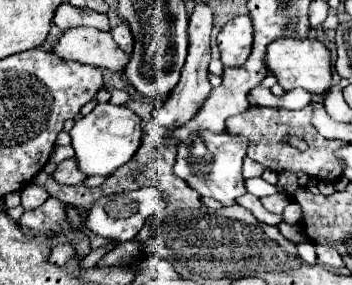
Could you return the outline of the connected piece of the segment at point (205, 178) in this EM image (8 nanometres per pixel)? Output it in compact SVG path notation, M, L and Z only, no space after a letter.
M200 135L204 143L180 143L174 173L184 179L202 197L212 197L224 207L236 205L236 197L246 193L242 177L242 159L246 157L246 139L230 135Z

